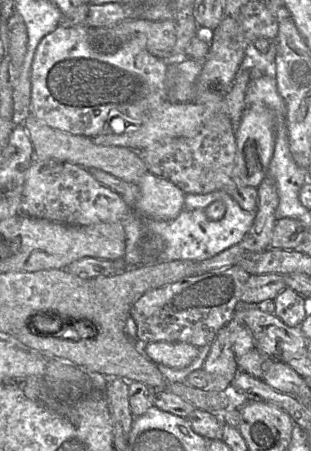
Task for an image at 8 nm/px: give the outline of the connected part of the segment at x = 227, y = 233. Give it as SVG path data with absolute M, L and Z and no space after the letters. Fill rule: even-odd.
M218 190L203 195L185 194L184 209L173 220L142 218L142 223L164 241L164 250L156 263L174 260L202 261L239 244L252 227L255 215L256 211L248 212L241 209L226 192ZM214 201L221 201L225 205L225 214L219 221L210 220L204 212L204 209Z

